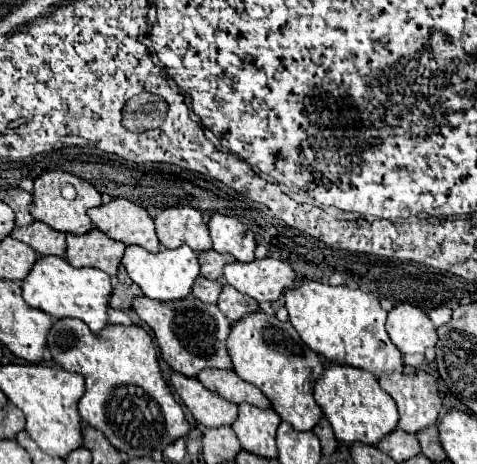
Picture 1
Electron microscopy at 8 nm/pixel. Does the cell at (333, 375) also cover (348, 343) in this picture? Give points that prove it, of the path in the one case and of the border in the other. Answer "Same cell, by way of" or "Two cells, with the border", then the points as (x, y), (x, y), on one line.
Two cells, with the border (326, 362), (333, 362), (335, 365), (340, 366), (353, 366), (354, 368), (367, 370), (368, 372), (371, 372), (373, 375), (379, 377)

